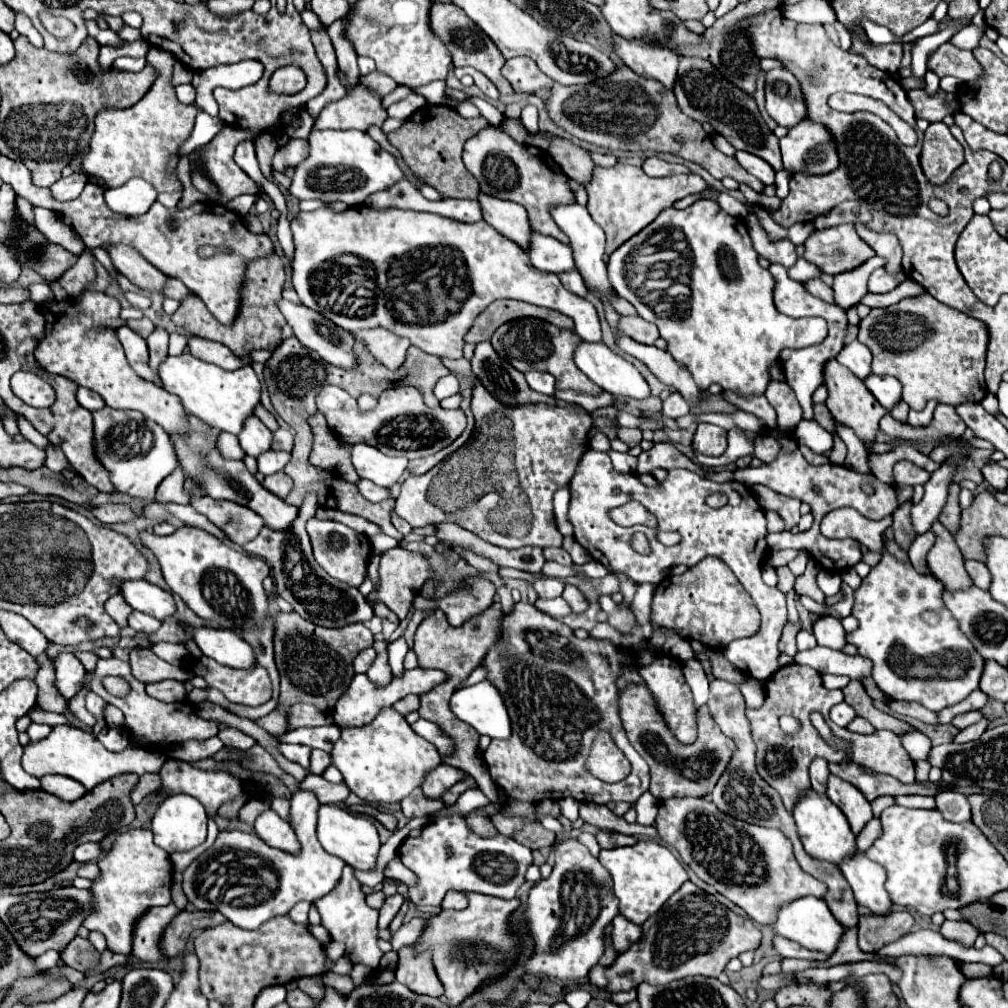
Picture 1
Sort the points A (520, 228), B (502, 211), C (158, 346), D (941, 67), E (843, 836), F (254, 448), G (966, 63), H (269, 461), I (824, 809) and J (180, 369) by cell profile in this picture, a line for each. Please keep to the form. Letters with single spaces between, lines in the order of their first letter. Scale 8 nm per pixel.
A B
C
D G
E I
F
H
J

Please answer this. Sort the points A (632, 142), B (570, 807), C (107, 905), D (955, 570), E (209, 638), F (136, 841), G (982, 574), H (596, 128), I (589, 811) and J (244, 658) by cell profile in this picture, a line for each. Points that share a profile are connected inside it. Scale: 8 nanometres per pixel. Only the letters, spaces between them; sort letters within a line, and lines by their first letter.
A H
B
C F
D
E J
G
I

